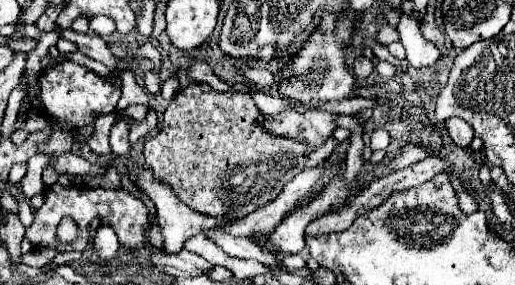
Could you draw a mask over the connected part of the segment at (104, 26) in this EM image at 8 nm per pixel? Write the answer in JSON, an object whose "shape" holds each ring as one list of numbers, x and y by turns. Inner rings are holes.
{"shape":[[91,17,89,25,91,25,91,31,95,35,109,35,115,31,115,25,109,17]]}

